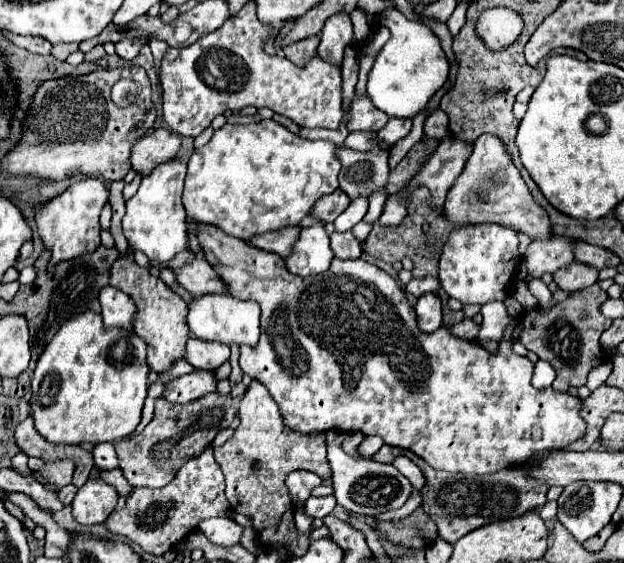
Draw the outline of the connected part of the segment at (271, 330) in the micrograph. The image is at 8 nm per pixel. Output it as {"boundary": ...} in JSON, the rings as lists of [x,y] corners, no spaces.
{"boundary":[[[202,225],[198,229],[198,239],[200,239],[206,261],[210,261],[212,269],[222,277],[222,281],[226,281],[226,287],[230,289],[230,295],[238,297],[238,299],[252,299],[252,301],[258,301],[258,305],[260,305],[260,311],[262,311],[260,341],[258,341],[256,347],[246,347],[246,345],[240,347],[240,369],[248,377],[260,381],[268,389],[270,397],[280,407],[280,415],[282,415],[284,423],[290,429],[294,429],[302,435],[308,435],[312,431],[328,431],[328,429],[360,431],[362,435],[378,435],[378,437],[384,439],[386,445],[408,449],[408,451],[416,453],[418,457],[422,457],[424,461],[428,461],[428,465],[434,467],[434,469],[454,471],[454,473],[474,473],[474,475],[496,473],[504,467],[526,461],[526,457],[530,457],[530,453],[548,451],[548,449],[562,449],[562,447],[570,445],[572,441],[576,441],[578,437],[584,435],[586,425],[580,417],[582,399],[576,399],[570,393],[558,393],[552,387],[538,391],[530,385],[534,365],[528,361],[528,357],[520,357],[512,351],[512,345],[514,345],[514,341],[518,339],[518,333],[520,333],[520,319],[510,321],[510,325],[506,327],[506,331],[502,335],[502,343],[498,345],[498,351],[490,353],[484,347],[480,347],[478,343],[470,343],[470,341],[454,337],[446,327],[436,329],[432,335],[422,333],[416,325],[416,313],[408,305],[408,301],[404,297],[404,291],[398,287],[398,283],[386,271],[370,265],[364,259],[346,259],[346,261],[334,259],[326,273],[302,279],[298,275],[288,273],[288,269],[284,265],[284,259],[280,255],[256,249],[252,245],[246,245],[246,241],[238,241],[236,237],[230,237],[226,233],[222,233],[220,229],[212,227],[212,225]]]}

